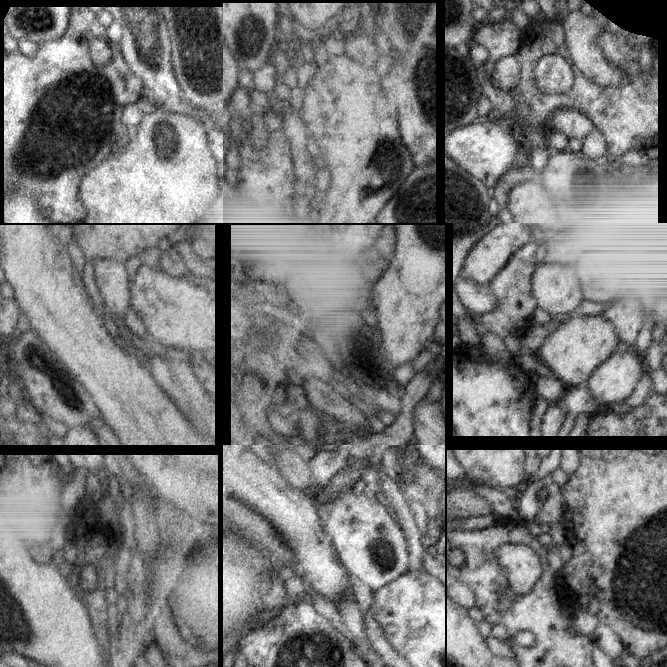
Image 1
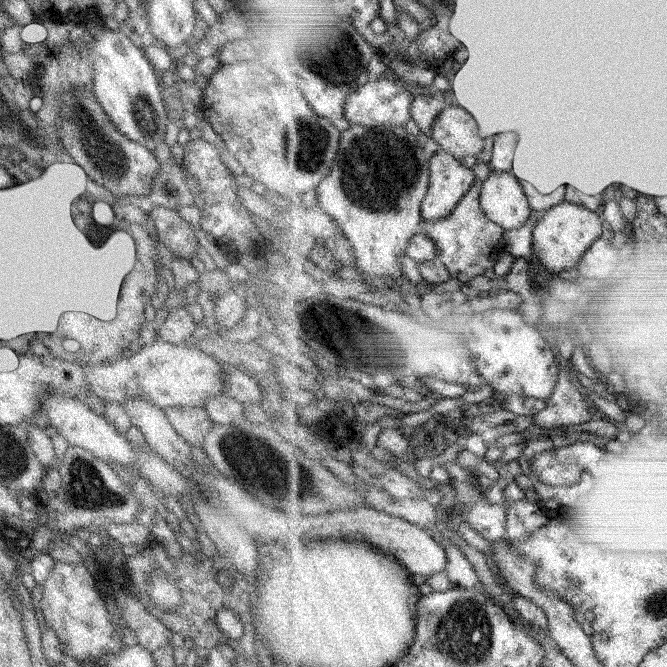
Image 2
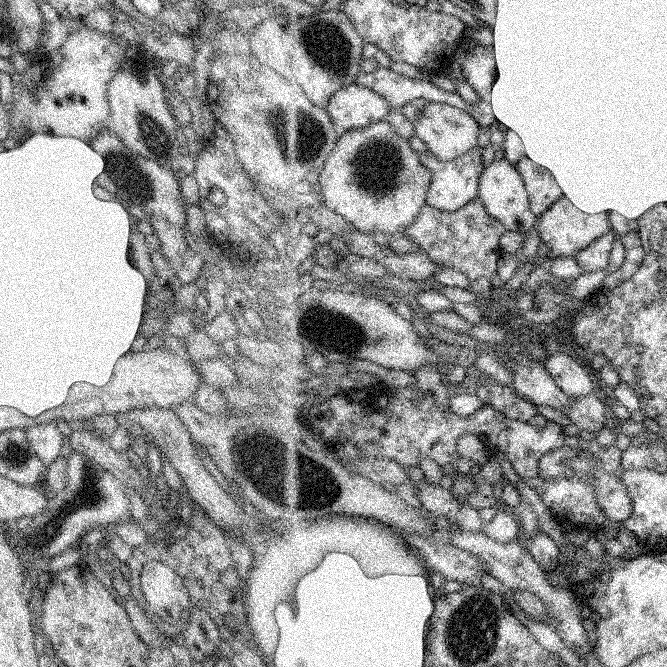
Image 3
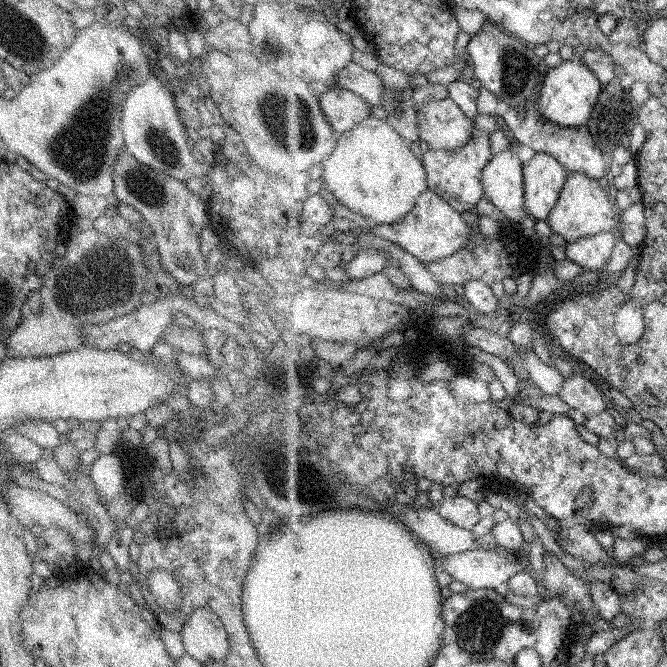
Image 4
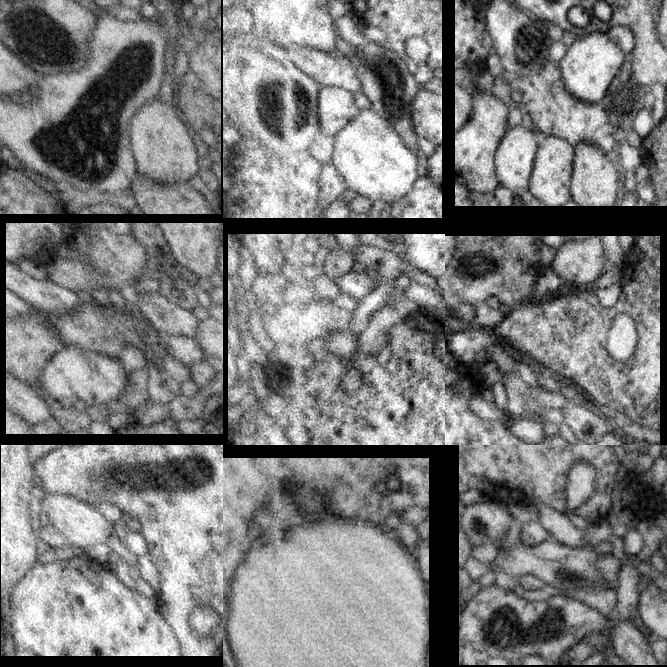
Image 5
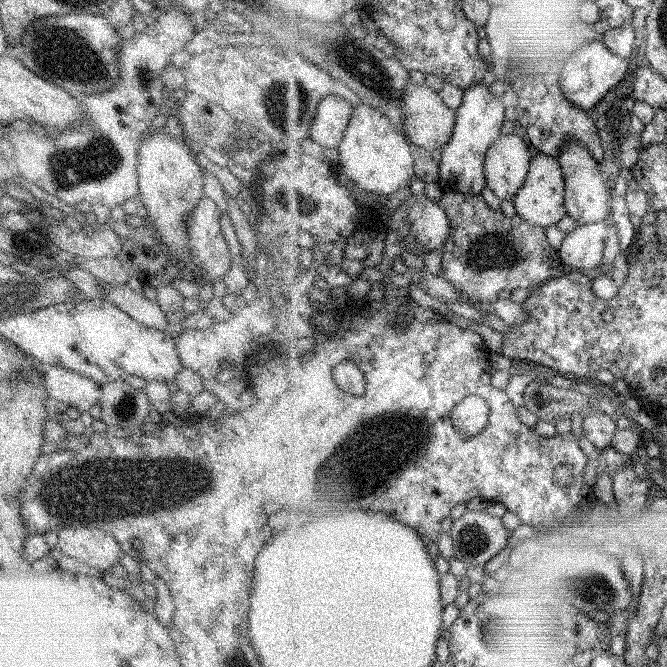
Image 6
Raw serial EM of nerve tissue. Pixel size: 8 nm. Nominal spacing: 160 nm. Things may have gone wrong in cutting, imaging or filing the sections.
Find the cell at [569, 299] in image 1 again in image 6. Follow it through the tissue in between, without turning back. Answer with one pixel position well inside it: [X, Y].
[508, 164]

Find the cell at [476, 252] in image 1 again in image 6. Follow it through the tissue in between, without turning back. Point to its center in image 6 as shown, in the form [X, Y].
[479, 121]

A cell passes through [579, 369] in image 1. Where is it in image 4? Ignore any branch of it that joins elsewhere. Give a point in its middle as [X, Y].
[585, 211]

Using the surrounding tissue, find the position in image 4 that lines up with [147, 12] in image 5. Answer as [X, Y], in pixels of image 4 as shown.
[149, 21]

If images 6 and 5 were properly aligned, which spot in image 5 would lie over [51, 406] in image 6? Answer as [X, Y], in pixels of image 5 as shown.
[57, 395]

